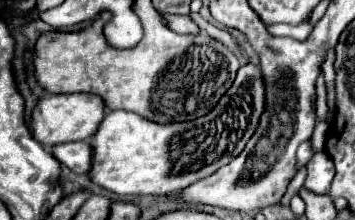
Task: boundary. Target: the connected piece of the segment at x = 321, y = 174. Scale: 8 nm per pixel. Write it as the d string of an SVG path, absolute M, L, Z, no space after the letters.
M317 152L311 162L307 164L307 180L305 180L305 188L309 188L315 194L327 194L329 184L335 176L335 164L329 158L327 152Z

